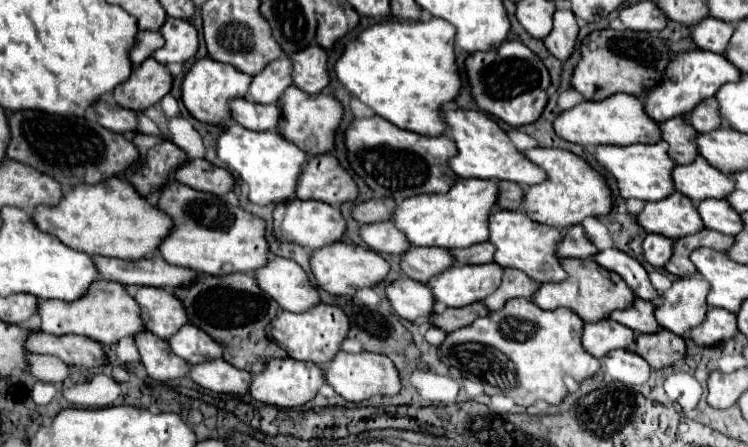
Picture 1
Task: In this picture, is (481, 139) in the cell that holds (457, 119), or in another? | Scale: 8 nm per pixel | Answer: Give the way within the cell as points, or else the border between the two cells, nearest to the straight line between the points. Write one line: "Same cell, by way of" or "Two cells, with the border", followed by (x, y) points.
Same cell, by way of (474, 134)

